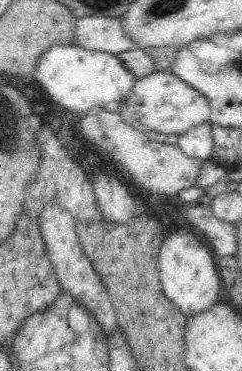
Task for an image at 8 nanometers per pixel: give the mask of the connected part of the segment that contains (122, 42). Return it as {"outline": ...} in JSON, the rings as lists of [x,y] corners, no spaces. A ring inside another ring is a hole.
{"outline":[[[112,16],[76,17],[72,43],[84,50],[114,55],[135,48],[135,44],[123,33],[120,18]]]}

